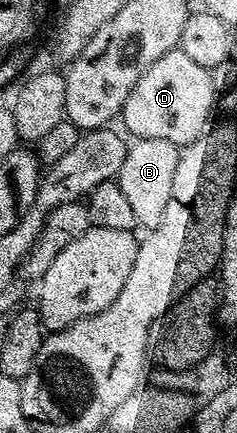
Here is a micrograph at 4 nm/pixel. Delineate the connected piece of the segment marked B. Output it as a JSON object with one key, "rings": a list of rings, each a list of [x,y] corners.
{"rings":[[[160,137],[135,138],[133,142],[126,148],[124,165],[120,165],[116,182],[134,211],[138,227],[153,229],[160,225],[168,197],[172,197],[172,180],[176,174],[176,165],[180,162],[180,147],[179,144],[164,141]]]}

